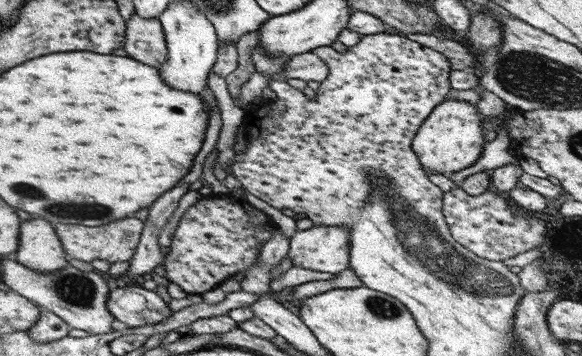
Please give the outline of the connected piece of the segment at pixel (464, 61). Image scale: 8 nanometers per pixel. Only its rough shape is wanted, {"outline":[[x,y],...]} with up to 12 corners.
{"outline":[[433,33],[405,36],[430,47],[449,61],[451,70],[477,63],[474,55],[455,40]]}

